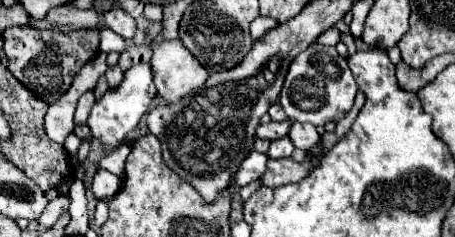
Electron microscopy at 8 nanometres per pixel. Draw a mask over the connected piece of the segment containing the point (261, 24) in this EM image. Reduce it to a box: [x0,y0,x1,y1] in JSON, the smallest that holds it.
[250,16,278,40]

